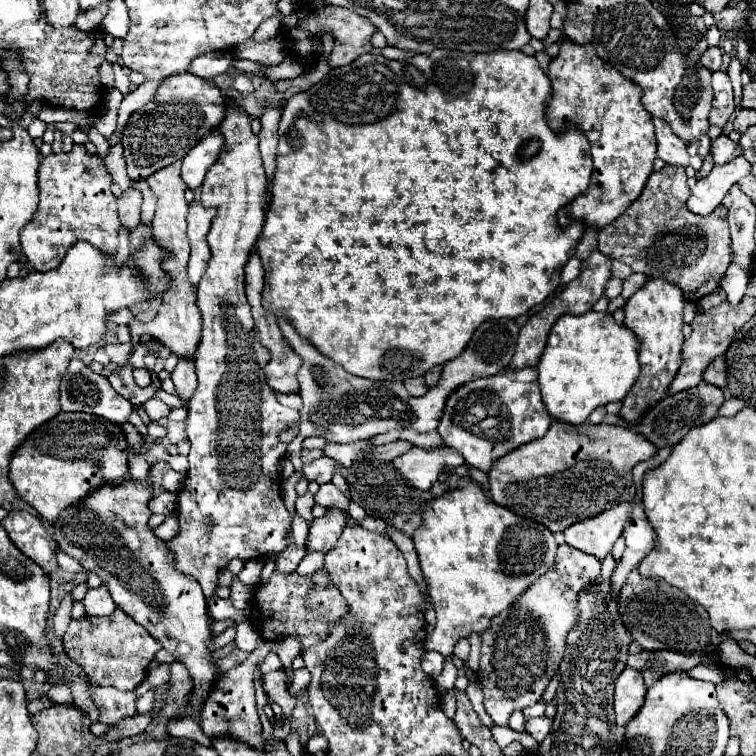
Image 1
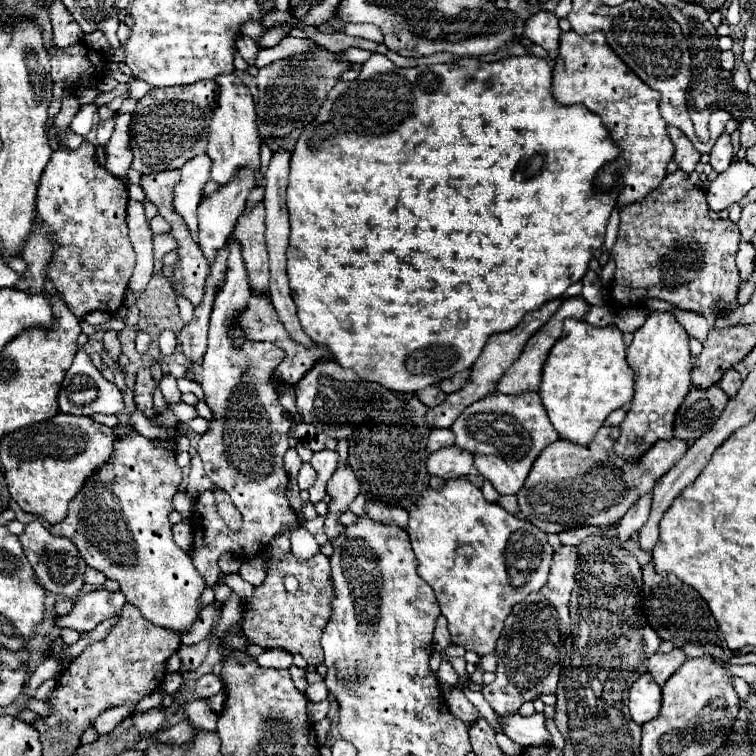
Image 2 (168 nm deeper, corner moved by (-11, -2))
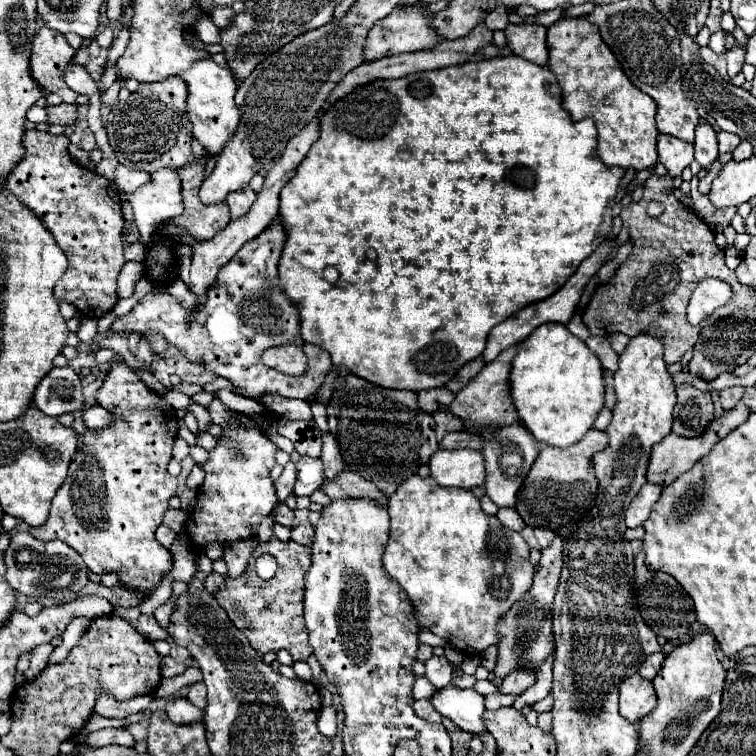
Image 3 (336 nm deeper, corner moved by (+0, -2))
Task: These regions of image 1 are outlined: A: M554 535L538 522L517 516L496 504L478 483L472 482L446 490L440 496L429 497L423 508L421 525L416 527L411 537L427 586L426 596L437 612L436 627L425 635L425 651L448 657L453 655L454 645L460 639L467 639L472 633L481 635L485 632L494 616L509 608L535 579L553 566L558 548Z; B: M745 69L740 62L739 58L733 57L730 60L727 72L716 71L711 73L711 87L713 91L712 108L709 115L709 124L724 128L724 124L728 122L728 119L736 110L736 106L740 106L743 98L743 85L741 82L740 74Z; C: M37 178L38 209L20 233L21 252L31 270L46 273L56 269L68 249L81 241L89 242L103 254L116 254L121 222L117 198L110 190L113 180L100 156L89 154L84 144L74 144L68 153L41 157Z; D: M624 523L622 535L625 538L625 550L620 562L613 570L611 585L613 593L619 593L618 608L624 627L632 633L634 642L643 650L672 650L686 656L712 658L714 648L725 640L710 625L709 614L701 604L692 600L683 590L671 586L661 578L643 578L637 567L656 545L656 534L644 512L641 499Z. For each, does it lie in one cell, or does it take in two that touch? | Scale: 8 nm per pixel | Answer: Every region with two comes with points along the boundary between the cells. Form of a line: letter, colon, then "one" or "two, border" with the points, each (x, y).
A: one
B: two, border (727, 72), (732, 87), (733, 100), (737, 105)
C: one
D: two, border (636, 569), (632, 569), (627, 574), (619, 592)

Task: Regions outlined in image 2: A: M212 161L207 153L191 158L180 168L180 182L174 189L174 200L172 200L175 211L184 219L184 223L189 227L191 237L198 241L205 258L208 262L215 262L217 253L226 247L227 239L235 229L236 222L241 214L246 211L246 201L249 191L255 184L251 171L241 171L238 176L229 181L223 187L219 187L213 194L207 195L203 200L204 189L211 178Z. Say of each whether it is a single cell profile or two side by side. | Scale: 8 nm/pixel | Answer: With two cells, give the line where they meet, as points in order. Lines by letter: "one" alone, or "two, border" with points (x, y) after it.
A: two, border (202, 201), (195, 210), (198, 240)

